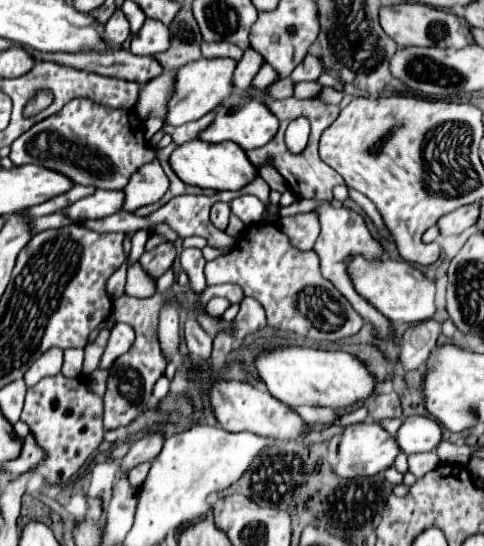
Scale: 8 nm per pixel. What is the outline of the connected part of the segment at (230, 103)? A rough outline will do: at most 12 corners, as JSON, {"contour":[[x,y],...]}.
{"contour":[[236,90],[200,134],[262,148],[278,132],[266,104]]}

